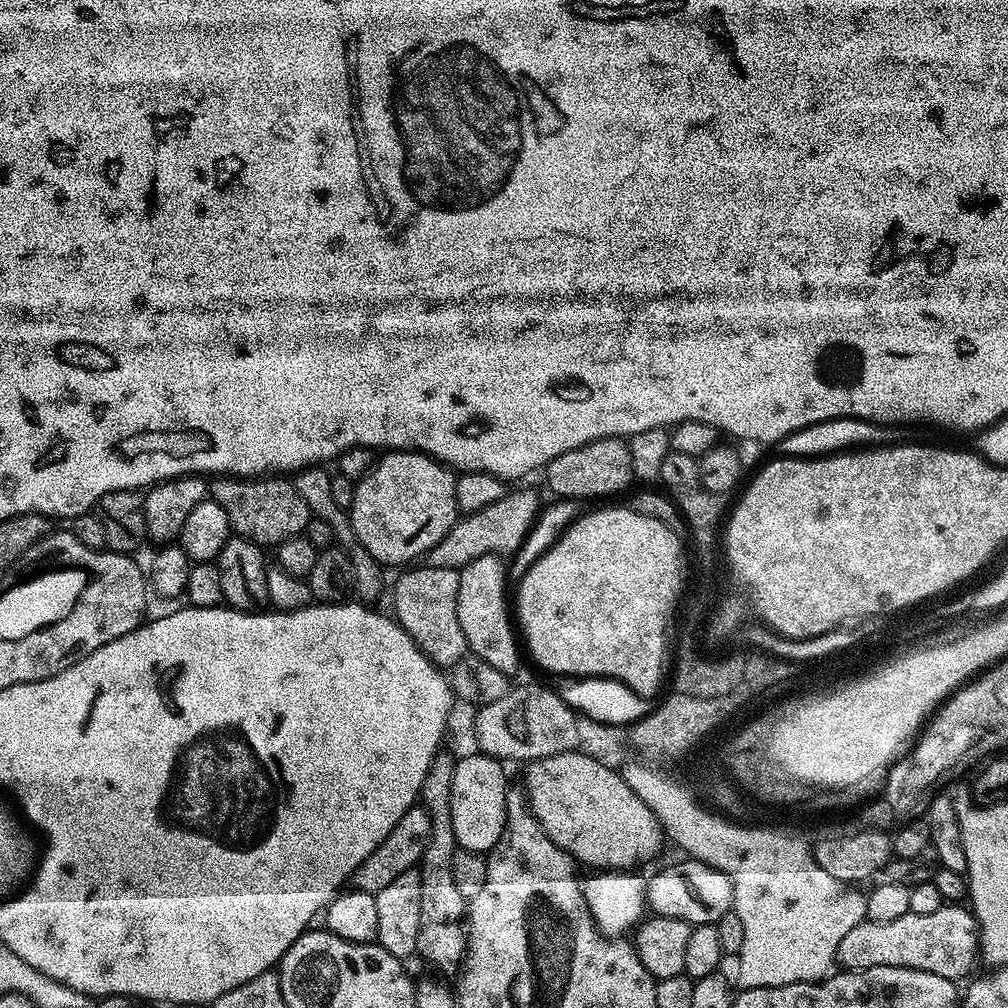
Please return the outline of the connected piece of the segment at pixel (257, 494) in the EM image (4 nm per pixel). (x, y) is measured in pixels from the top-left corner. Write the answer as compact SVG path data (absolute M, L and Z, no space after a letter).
M216 478L209 483L208 494L211 500L218 502L218 506L222 506L235 535L246 538L265 550L286 542L286 538L305 535L308 522L313 517L295 483L288 478Z

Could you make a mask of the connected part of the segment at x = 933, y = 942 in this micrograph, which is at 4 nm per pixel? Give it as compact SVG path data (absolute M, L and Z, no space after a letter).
M945 906L934 914L907 912L895 922L874 922L865 918L836 947L836 964L844 970L859 970L874 966L913 968L953 982L960 979L978 960L981 951L980 933L975 916L964 906Z

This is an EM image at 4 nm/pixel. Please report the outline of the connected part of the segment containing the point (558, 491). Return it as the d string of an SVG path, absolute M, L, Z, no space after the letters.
M620 438L595 440L586 446L578 446L550 461L546 469L548 488L556 498L585 502L595 496L612 496L620 492L634 477L630 466L630 450Z

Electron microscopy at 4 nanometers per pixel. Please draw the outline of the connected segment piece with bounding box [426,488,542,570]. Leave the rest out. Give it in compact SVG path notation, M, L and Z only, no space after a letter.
M516 488L505 491L502 498L498 498L490 506L486 506L480 512L469 512L463 518L457 519L449 532L426 553L426 560L434 568L465 568L474 558L483 556L498 556L501 558L511 557L522 546L522 542L531 532L533 524L536 523L542 511L540 496L532 488Z

